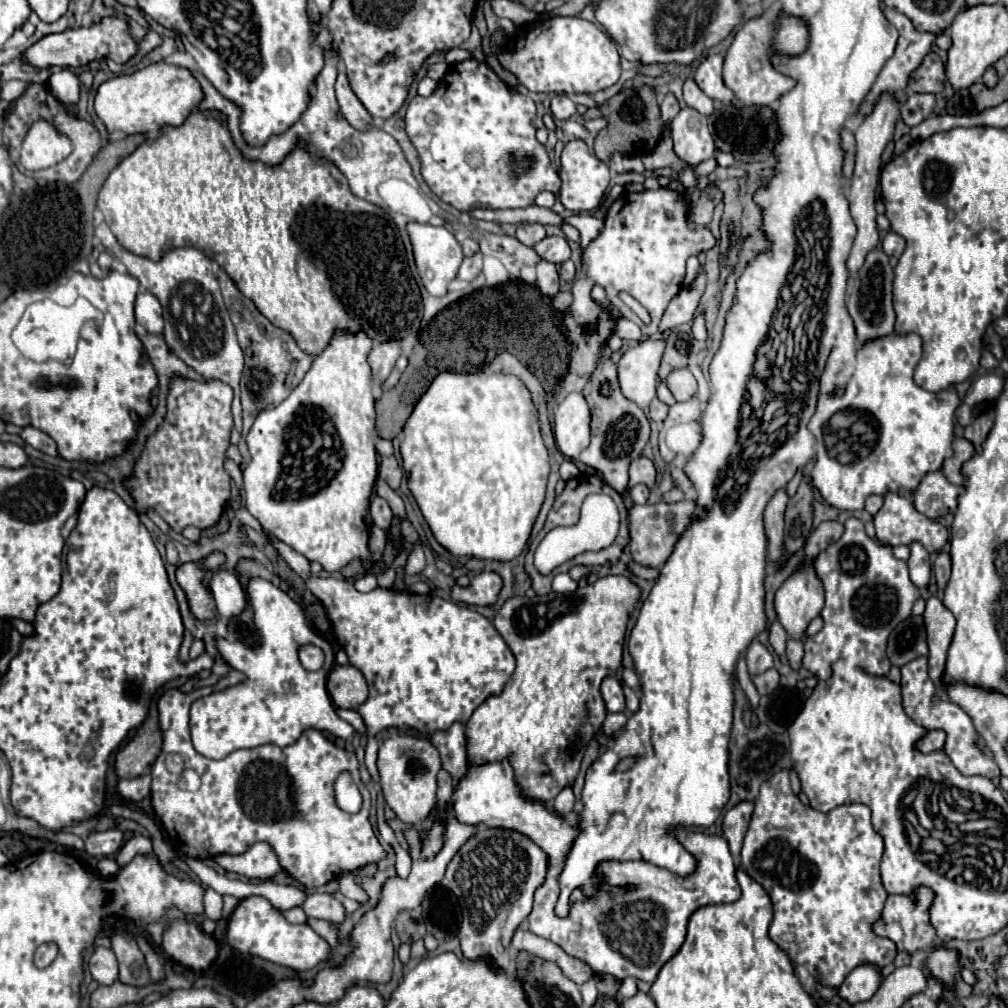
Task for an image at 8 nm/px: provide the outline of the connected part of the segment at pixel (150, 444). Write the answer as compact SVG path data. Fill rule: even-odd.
M172 376L168 386L166 418L160 428L146 440L140 458L134 462L132 478L126 478L122 484L134 498L134 508L138 514L154 510L168 522L174 532L182 532L186 526L196 526L200 530L212 528L218 522L226 502L230 500L230 476L224 470L224 458L230 446L230 430L234 426L230 410L234 392L220 380L198 382L184 376Z

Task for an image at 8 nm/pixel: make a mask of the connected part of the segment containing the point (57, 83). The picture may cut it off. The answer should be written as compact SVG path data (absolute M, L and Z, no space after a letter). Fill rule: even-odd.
M60 70L50 76L50 92L64 104L76 104L80 94L80 80L70 70Z

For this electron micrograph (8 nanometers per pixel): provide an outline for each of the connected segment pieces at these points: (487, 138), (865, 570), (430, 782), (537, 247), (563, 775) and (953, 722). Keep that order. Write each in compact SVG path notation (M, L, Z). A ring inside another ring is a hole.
M474 58L452 64L444 78L438 82L438 88L430 96L414 96L406 110L406 134L412 140L420 156L420 174L426 180L428 188L446 204L456 210L472 208L526 208L534 204L534 198L548 190L558 194L560 176L552 166L546 148L536 140L536 104L530 96L508 88L486 62ZM514 156L534 156L532 168L514 178L510 170L510 160Z
M848 518L844 522L844 534L840 540L830 544L824 552L820 552L814 560L814 570L824 586L826 592L826 604L822 608L822 618L824 618L824 628L816 634L806 638L804 642L804 660L802 666L812 672L818 680L828 680L832 674L832 662L838 658L854 662L858 668L872 676L888 676L890 672L890 660L886 656L886 640L888 634L896 628L898 622L906 620L912 612L914 602L920 598L920 590L910 584L908 568L904 560L898 560L892 554L892 546L880 544L874 538L870 538L864 532L864 524L858 518Z
M396 736L382 742L378 750L382 794L386 798L386 804L404 824L418 824L418 820L426 820L426 816L430 816L436 804L436 774L440 768L442 760L438 756L438 750L426 738Z
M546 236L538 244L534 244L532 250L540 258L550 260L554 264L562 264L570 258L570 246L568 246L568 240L564 236Z
M606 576L606 578L596 580L594 584L586 584L584 588L578 588L572 594L550 592L546 596L534 596L534 598L526 598L526 596L512 596L512 598L508 598L502 604L502 608L498 610L498 614L494 616L494 628L500 632L500 636L504 638L504 642L512 650L512 654L516 658L516 670L514 670L512 678L506 682L506 688L502 690L502 694L500 696L490 696L480 708L474 710L472 718L466 722L464 736L466 736L466 756L468 756L468 762L472 766L480 766L480 764L500 762L502 758L508 758L510 766L514 768L514 780L516 780L516 784L520 788L520 794L526 800L534 800L534 802L544 802L546 804L546 802L554 800L554 796L558 796L558 792L562 788L572 786L576 776L578 776L584 752L590 746L590 742L594 740L596 730L602 726L602 722L606 718L606 706L604 706L604 700L602 700L602 694L600 694L600 682L602 682L604 676L614 674L618 670L618 666L622 664L622 644L624 644L624 636L626 636L626 622L628 622L630 610L636 606L638 596L640 596L638 586L634 586L628 578L624 578L624 576Z
M924 656L912 660L910 664L902 666L902 702L906 714L920 726L928 730L944 730L946 742L944 752L952 760L952 764L964 774L964 776L986 776L986 778L998 778L998 766L994 764L992 756L984 754L984 746L980 744L980 736L972 724L972 718L954 702L946 702L940 694L936 694L934 682L928 678L928 660Z

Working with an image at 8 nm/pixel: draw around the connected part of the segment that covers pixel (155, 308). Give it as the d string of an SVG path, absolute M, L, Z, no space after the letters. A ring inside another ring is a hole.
M140 292L136 296L136 304L134 304L134 314L136 314L136 322L140 326L144 326L148 332L152 334L162 334L164 328L164 318L162 318L162 306L158 302L158 298L150 292Z

